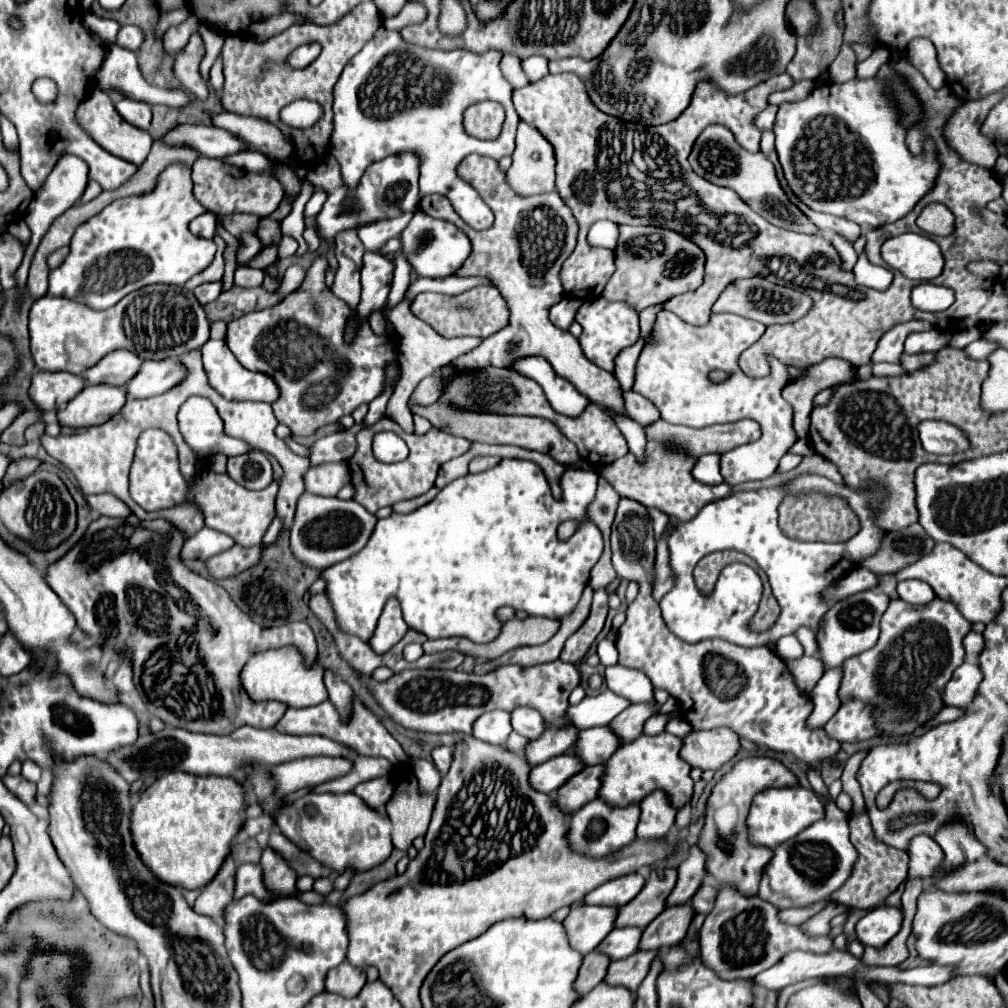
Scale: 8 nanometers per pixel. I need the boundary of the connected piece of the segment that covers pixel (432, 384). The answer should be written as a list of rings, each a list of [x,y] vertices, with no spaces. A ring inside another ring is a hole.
[[[488,158],[488,188],[480,188],[480,196],[484,198],[484,202],[492,208],[492,212],[496,216],[494,226],[484,232],[472,230],[454,212],[452,204],[444,196],[438,196],[438,194],[422,196],[419,209],[424,210],[432,218],[440,218],[440,220],[456,224],[470,238],[472,252],[454,276],[484,276],[484,278],[488,278],[500,290],[502,298],[506,300],[506,306],[510,310],[510,322],[506,328],[502,328],[494,336],[486,338],[472,352],[458,356],[448,366],[436,370],[428,378],[424,378],[416,386],[410,400],[420,406],[434,404],[444,394],[444,388],[448,386],[448,378],[456,372],[472,372],[472,370],[480,370],[480,368],[488,368],[488,366],[512,368],[512,364],[518,358],[540,356],[552,364],[552,370],[556,372],[556,376],[572,382],[572,386],[580,394],[584,394],[592,404],[598,404],[600,408],[608,410],[612,414],[624,416],[626,410],[624,410],[622,388],[620,388],[618,380],[614,378],[614,374],[594,366],[582,354],[578,338],[574,338],[568,330],[556,328],[548,320],[548,310],[552,308],[552,304],[556,304],[556,300],[564,298],[562,284],[560,284],[560,268],[562,268],[564,260],[572,254],[572,250],[576,246],[576,238],[578,238],[578,224],[576,224],[576,218],[572,216],[572,210],[564,204],[564,200],[558,196],[558,192],[544,194],[544,198],[542,196],[526,198],[526,196],[512,192],[512,188],[506,182],[506,172],[500,170],[498,162],[492,158]],[[556,262],[558,262],[558,274],[556,272],[552,272],[552,274],[558,278],[558,284],[556,282],[548,284],[546,280],[550,278],[550,270],[556,266]]]

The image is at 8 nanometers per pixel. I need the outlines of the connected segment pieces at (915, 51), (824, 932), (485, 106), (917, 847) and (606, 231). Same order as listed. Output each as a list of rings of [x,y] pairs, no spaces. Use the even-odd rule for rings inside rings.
[[[916,38],[910,42],[910,64],[924,74],[924,78],[928,80],[930,86],[940,86],[944,80],[944,72],[938,66],[936,60],[936,50],[930,44],[930,40],[924,38]]]
[[[830,902],[820,914],[816,914],[814,918],[810,918],[808,922],[804,922],[804,930],[812,936],[830,936],[830,920],[836,916],[836,914],[842,914],[846,912],[846,906],[842,904],[836,904],[836,902]]]
[[[480,102],[464,112],[464,130],[480,140],[494,140],[502,128],[502,104]]]
[[[916,836],[908,848],[908,880],[928,880],[944,860],[942,848],[930,836]]]
[[[610,220],[606,222],[596,222],[592,228],[590,228],[590,234],[588,234],[588,242],[590,244],[596,244],[596,246],[602,246],[602,248],[608,248],[608,250],[616,250],[616,240],[618,240],[620,232],[618,232],[618,226]]]

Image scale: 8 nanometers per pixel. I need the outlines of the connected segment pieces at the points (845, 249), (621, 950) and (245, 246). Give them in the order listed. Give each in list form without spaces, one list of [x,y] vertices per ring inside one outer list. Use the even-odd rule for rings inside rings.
[[[832,234],[830,242],[832,242],[832,246],[838,250],[844,268],[846,268],[846,270],[852,270],[852,266],[856,264],[856,258],[858,258],[858,254],[856,254],[854,248],[852,248],[852,242],[850,242],[850,240],[844,240],[844,236],[840,236],[840,234]]]
[[[636,926],[614,928],[598,946],[598,950],[608,954],[612,960],[620,960],[620,958],[632,956],[638,950],[640,938],[642,938],[642,928],[636,928]]]
[[[256,232],[240,234],[240,236],[238,236],[238,242],[240,242],[240,250],[238,250],[236,258],[238,258],[238,262],[244,262],[244,266],[248,266],[250,260],[264,248]]]

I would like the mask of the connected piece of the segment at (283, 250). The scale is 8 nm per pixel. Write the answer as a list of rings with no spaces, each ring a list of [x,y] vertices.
[[[282,236],[278,245],[278,258],[287,258],[294,255],[299,247],[298,242],[289,236]]]

